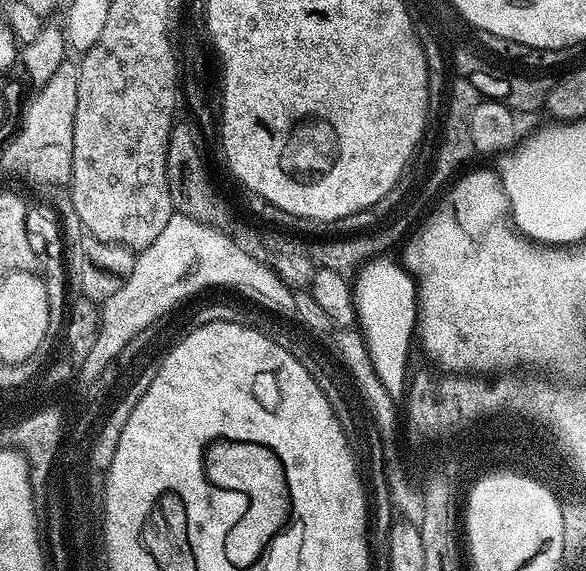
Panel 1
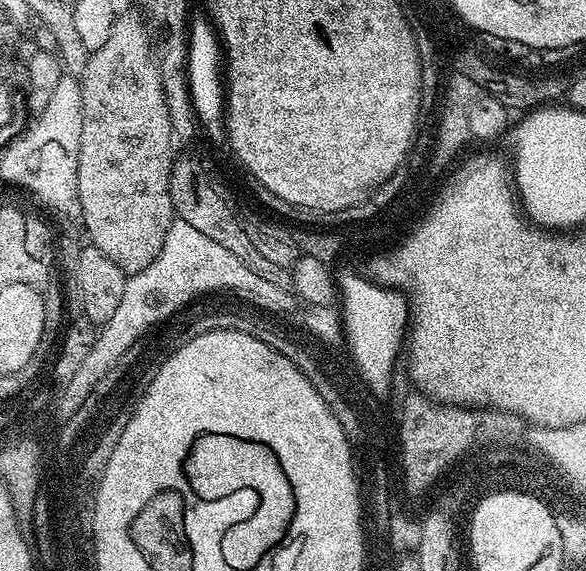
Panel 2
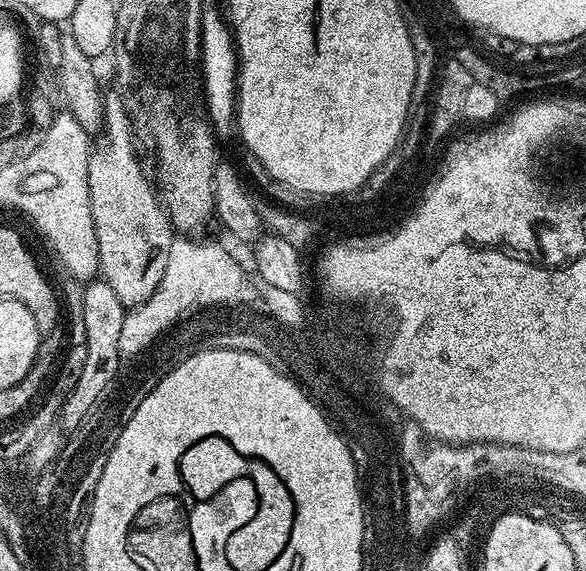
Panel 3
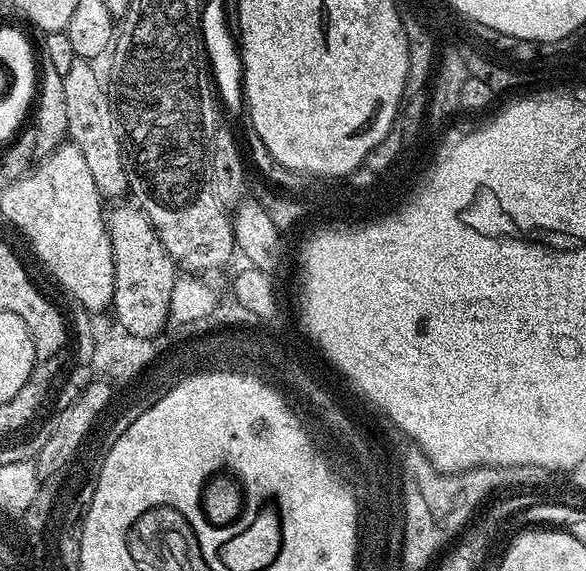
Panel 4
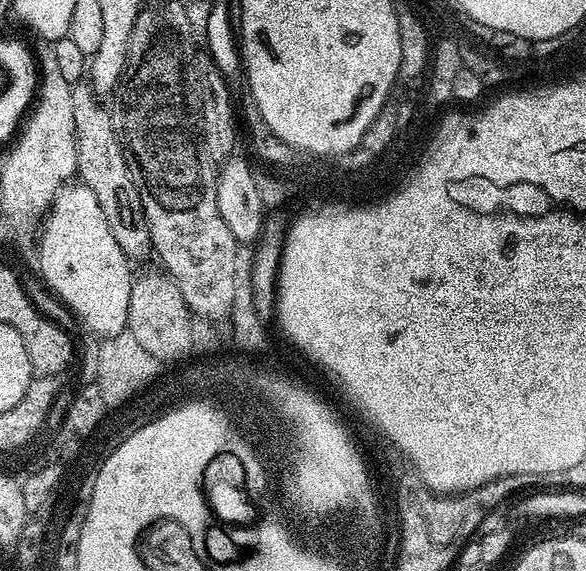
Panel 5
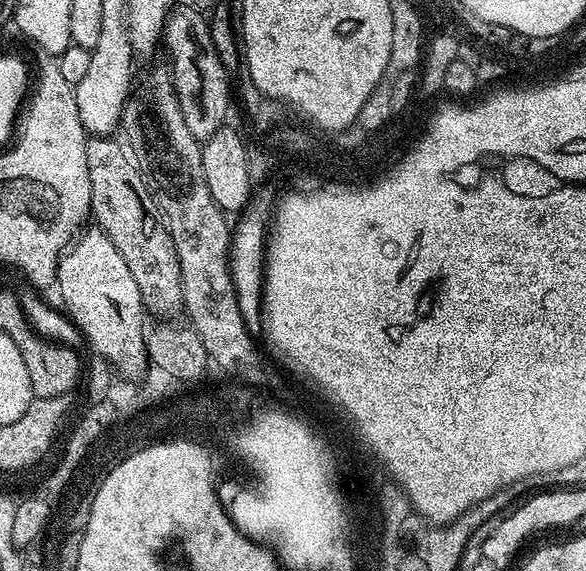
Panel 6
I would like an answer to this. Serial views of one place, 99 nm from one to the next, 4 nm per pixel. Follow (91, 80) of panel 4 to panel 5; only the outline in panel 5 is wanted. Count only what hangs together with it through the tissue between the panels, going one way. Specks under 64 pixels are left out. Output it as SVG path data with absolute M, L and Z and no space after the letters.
M81 82L75 85L72 93L74 94L74 130L76 131L76 170L79 179L94 192L94 198L98 200L98 206L102 208L102 214L106 216L106 222L114 234L114 242L122 246L125 256L135 258L135 256L142 255L144 251L149 251L150 237L148 226L144 223L144 210L140 207L140 191L136 188L136 177L130 167L121 133L114 123L113 113L111 116L100 105L103 103L87 83Z

